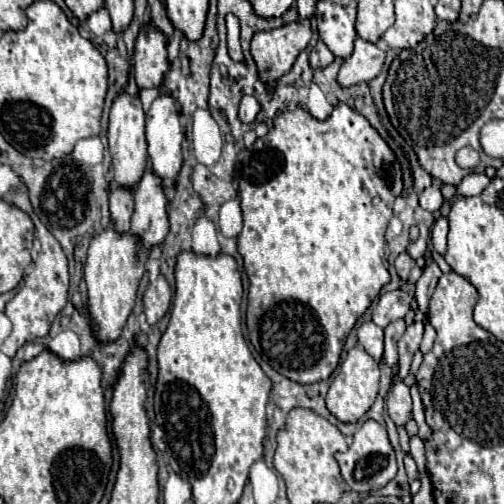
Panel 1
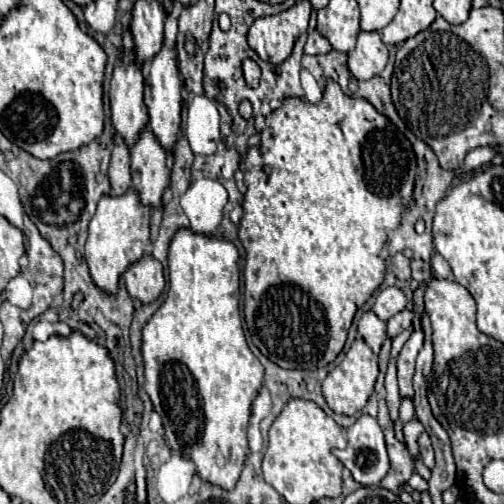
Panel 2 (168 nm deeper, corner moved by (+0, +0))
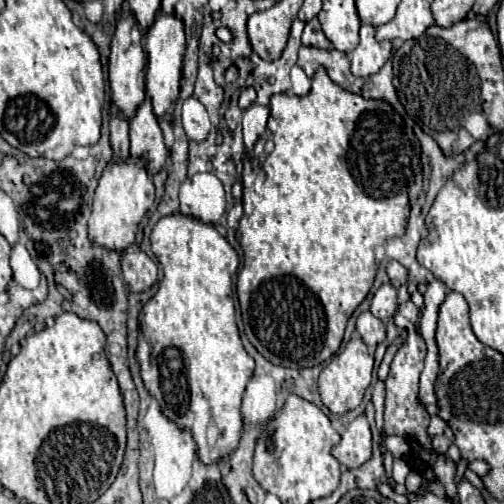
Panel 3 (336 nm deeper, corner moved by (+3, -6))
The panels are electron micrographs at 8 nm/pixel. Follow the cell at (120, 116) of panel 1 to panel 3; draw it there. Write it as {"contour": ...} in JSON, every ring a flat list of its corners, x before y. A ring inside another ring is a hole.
{"contour":[[118,13,118,23,116,23,116,33,112,37,112,53,110,53,110,89,112,89,112,99,118,105,118,109,126,115,132,117,136,113,136,107,144,101,146,97,146,57,142,51,142,31,134,19,134,13]]}

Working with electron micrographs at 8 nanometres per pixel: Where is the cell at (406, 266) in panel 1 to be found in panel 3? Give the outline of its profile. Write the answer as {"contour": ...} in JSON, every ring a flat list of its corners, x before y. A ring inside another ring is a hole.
{"contour":[[388,261,388,277,396,289,406,285,406,281,408,281,408,273,398,261]]}

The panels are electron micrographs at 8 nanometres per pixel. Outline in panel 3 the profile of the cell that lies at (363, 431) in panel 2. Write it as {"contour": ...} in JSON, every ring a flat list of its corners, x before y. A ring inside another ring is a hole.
{"contour":[[366,415,356,417,348,423,346,431,342,433,342,441,332,449,332,455,344,467,360,467,372,455,372,433,366,421]]}

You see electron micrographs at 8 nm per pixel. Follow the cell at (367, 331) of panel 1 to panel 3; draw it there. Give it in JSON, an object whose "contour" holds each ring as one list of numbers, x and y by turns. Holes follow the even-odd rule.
{"contour":[[364,311,356,317,356,331,370,347,370,351,374,351,374,347,386,339,386,325,380,319,376,319,370,311]]}

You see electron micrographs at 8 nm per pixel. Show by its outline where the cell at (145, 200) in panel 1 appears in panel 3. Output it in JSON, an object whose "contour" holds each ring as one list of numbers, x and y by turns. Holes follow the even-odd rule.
{"contour":[[148,97,130,119,130,153,148,159,150,173,158,173,168,159,168,149]]}

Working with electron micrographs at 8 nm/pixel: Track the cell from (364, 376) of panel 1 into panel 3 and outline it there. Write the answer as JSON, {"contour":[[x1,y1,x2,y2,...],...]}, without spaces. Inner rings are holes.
{"contour":[[354,335,348,345,344,347,342,353,334,355,332,361,322,369,320,373,320,379,318,379,318,391,320,391,320,397,322,397,322,403,336,415,340,413,346,413,354,407,358,407,358,403,362,401,364,397,364,391,368,389,370,385,370,379,372,379,372,365,374,365,374,357,368,353,368,347,366,343]]}

